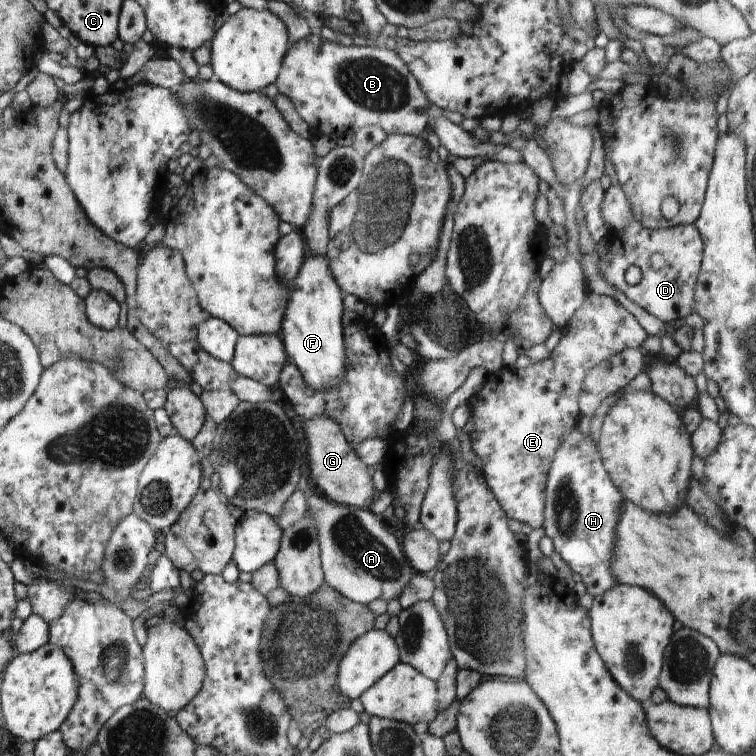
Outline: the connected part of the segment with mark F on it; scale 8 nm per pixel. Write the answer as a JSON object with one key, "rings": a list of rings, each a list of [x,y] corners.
{"rings":[[[308,251],[296,278],[289,282],[287,303],[280,325],[280,337],[290,362],[299,368],[304,380],[317,391],[335,387],[345,375],[345,344],[343,337],[343,297],[330,272],[326,256]]]}

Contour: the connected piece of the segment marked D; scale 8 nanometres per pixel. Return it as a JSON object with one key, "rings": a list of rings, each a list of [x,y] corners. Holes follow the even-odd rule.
{"rings":[[[632,219],[621,230],[608,227],[604,239],[609,242],[608,252],[600,260],[599,270],[610,286],[626,294],[628,300],[634,301],[642,310],[654,314],[671,327],[682,323],[688,314],[695,312],[695,284],[703,259],[703,240],[695,223],[648,230],[640,221]],[[652,254],[662,254],[664,258],[664,266],[659,270],[650,267]],[[632,264],[642,272],[640,282],[635,285],[624,281],[624,273]]]}

